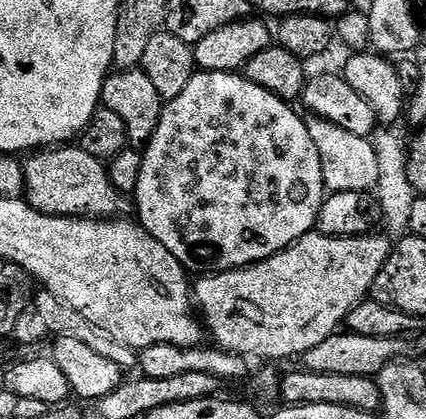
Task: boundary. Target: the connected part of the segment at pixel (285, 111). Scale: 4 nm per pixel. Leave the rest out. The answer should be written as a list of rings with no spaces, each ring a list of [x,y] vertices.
[[[196,71],[195,76],[177,94],[177,98],[166,101],[161,114],[161,122],[157,122],[157,130],[153,138],[142,149],[143,161],[141,162],[141,178],[137,178],[137,190],[133,193],[133,208],[137,213],[137,223],[169,254],[173,254],[184,266],[190,265],[195,260],[195,255],[203,244],[211,244],[211,248],[219,248],[223,256],[231,252],[231,260],[239,256],[239,260],[247,260],[250,264],[261,262],[281,250],[285,250],[291,244],[296,244],[302,236],[314,229],[317,222],[317,214],[323,205],[325,187],[323,185],[321,157],[317,152],[316,143],[309,138],[309,130],[306,129],[307,121],[303,116],[299,117],[294,112],[288,101],[269,94],[269,90],[261,90],[253,82],[249,82],[246,76],[234,72],[205,72]]]

